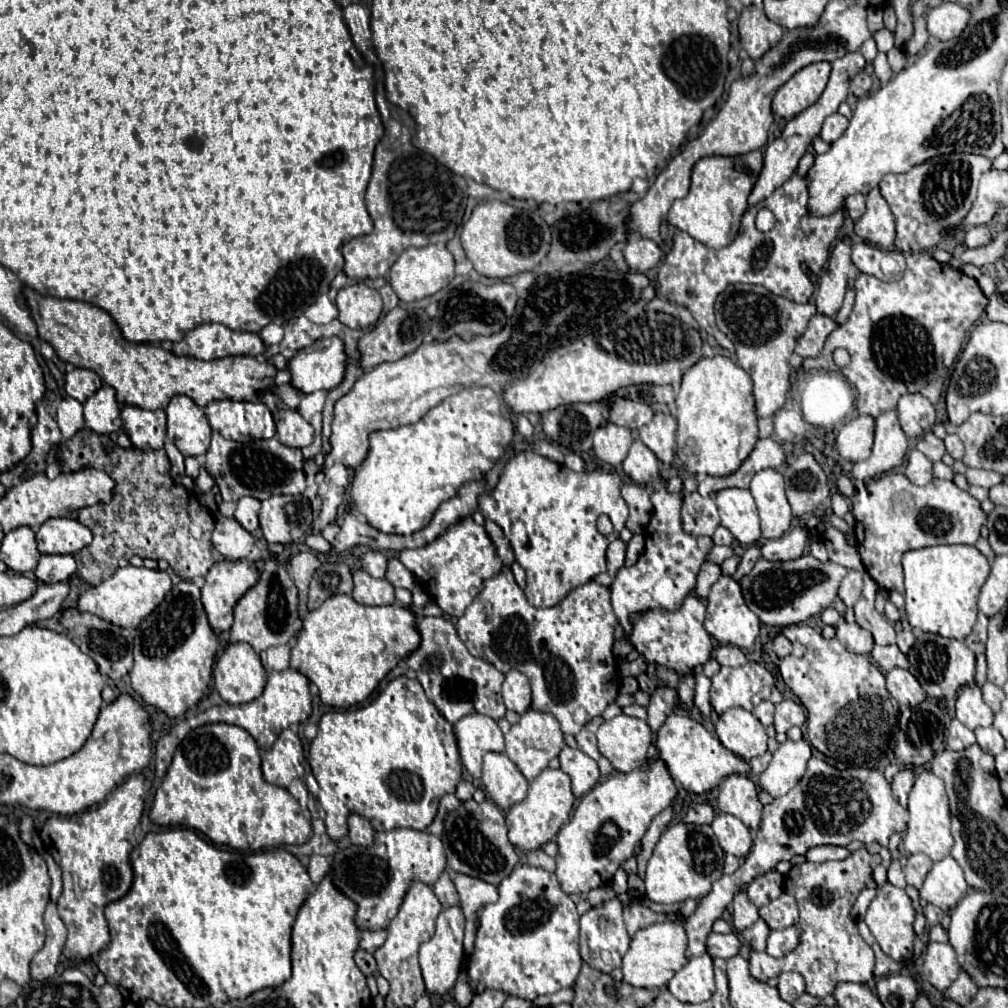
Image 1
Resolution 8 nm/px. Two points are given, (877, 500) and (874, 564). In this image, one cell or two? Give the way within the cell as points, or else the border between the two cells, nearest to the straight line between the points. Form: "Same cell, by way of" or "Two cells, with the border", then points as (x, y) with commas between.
Same cell, by way of (888, 538), (878, 561)

